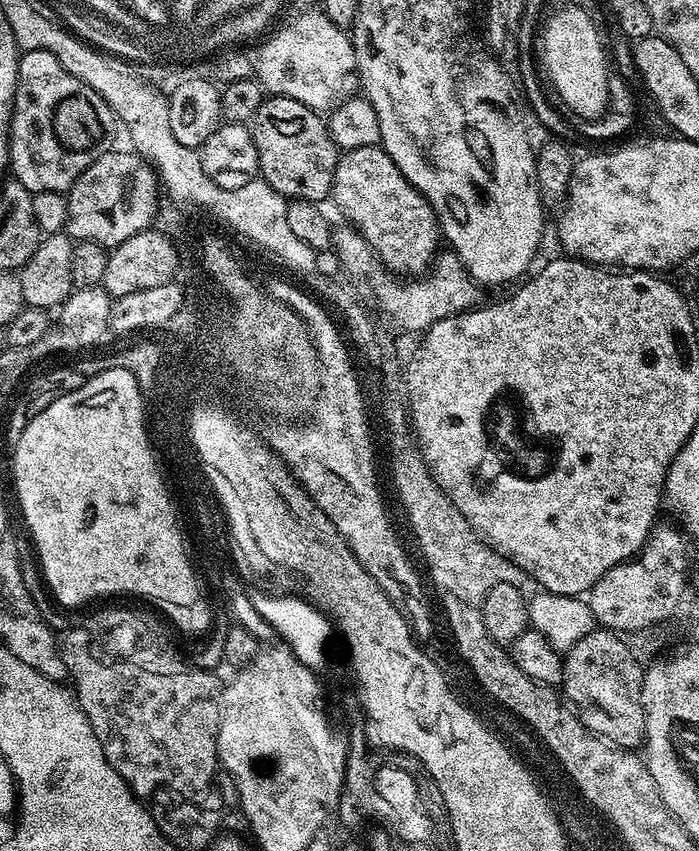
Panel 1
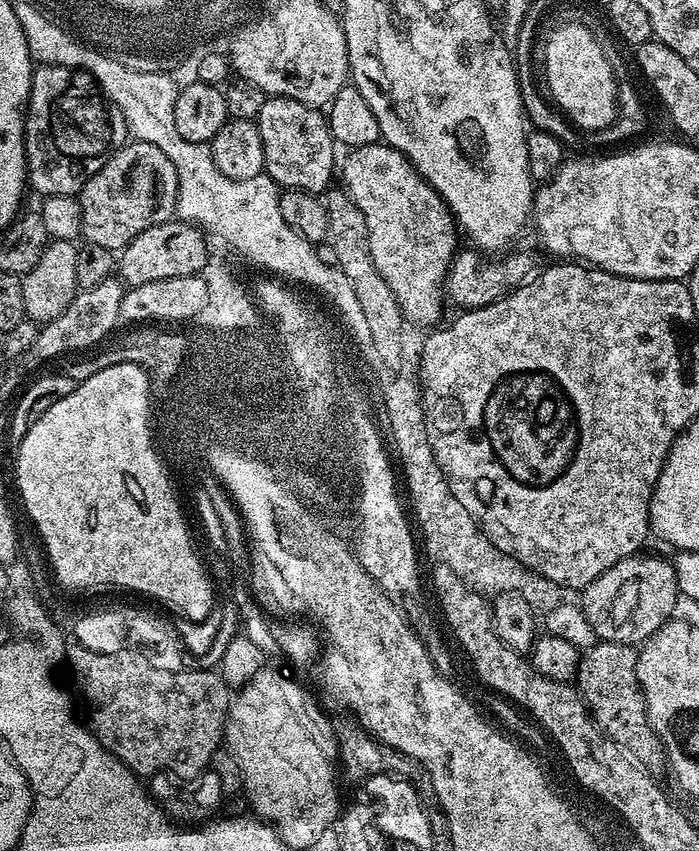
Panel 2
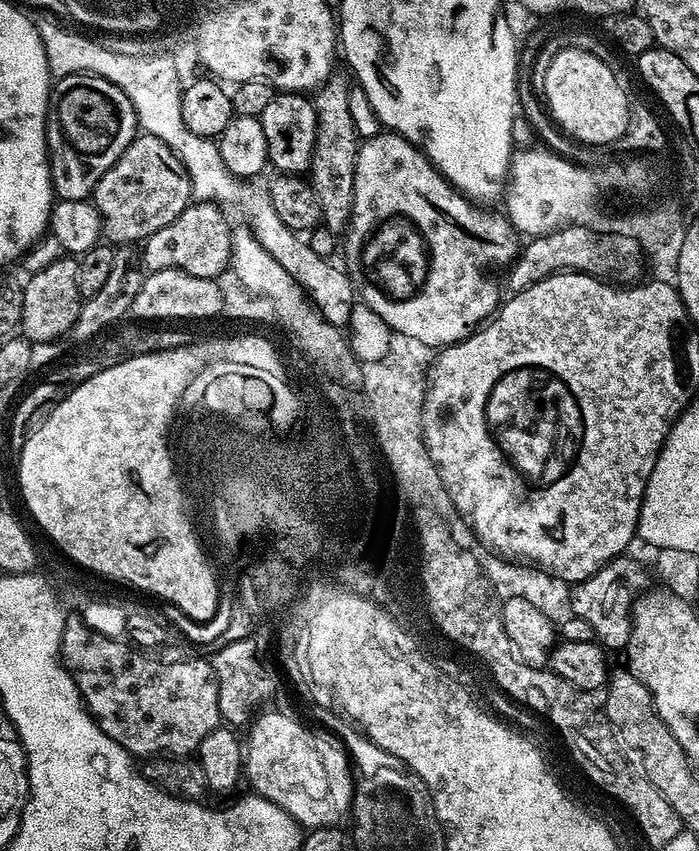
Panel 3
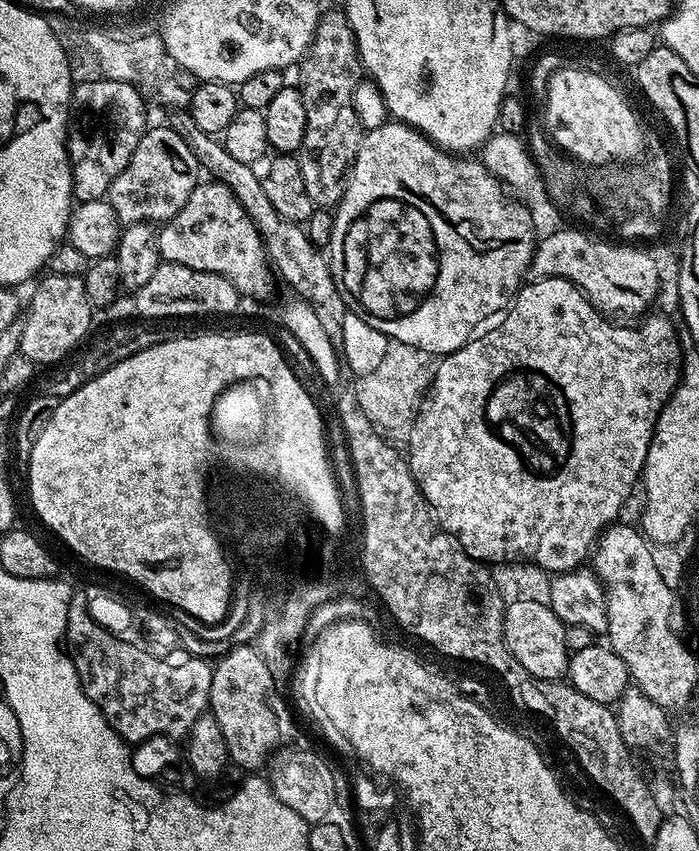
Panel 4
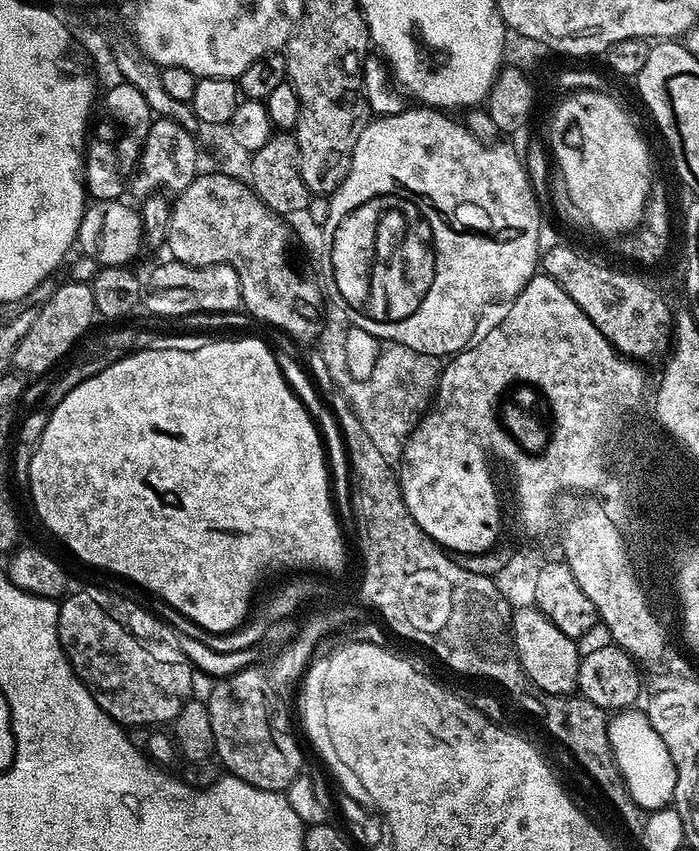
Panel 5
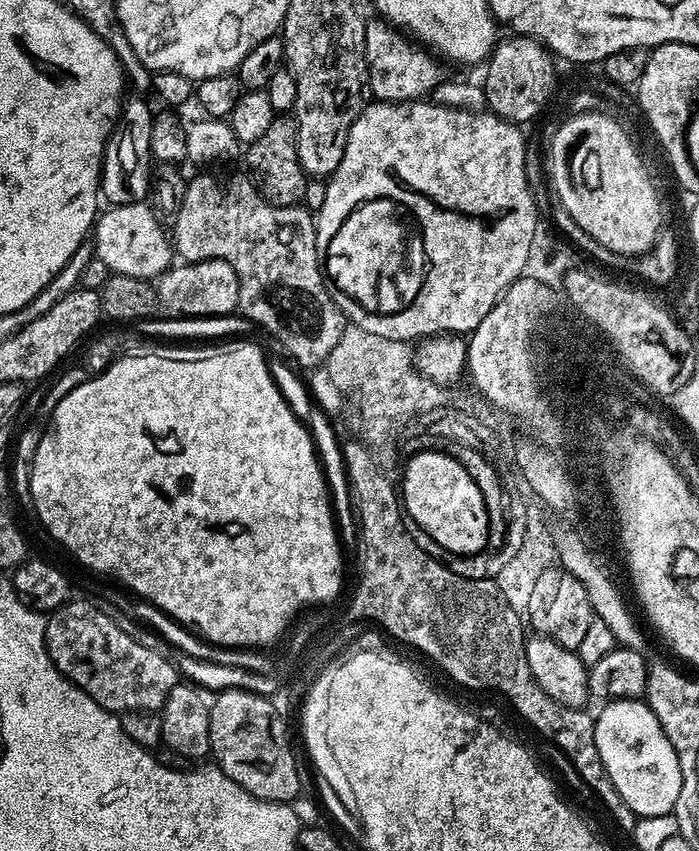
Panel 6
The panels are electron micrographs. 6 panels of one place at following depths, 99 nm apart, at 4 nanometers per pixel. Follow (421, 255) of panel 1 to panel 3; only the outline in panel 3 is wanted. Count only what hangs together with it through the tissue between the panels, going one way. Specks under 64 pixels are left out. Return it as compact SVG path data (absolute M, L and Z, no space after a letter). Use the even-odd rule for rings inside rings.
M381 130L377 136L367 137L357 147L354 192L360 192L360 216L356 220L356 228L360 232L368 230L378 218L394 212L406 212L412 218L418 218L418 224L422 226L432 246L432 270L424 294L416 300L410 300L408 304L386 304L386 312L380 319L386 322L386 326L390 326L395 332L410 334L410 338L418 338L418 342L426 342L426 346L439 350L447 348L449 344L457 344L459 340L465 340L495 313L502 295L500 296L499 290L492 285L492 280L488 277L488 267L491 264L511 265L522 247L521 241L516 241L518 233L507 215L495 216L492 210L469 200L429 162L419 148L415 148L406 138L387 130Z

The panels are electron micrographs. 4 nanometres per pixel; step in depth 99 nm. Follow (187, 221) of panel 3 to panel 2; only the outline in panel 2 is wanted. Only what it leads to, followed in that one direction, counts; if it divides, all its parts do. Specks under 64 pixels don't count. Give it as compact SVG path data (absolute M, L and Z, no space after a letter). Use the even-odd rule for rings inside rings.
M173 218L166 224L150 226L150 230L142 230L134 242L130 242L119 253L118 256L118 276L128 288L146 286L146 282L158 282L162 278L178 278L179 276L194 276L200 274L203 266L209 258L210 246L207 242L205 233L197 225L181 222Z

